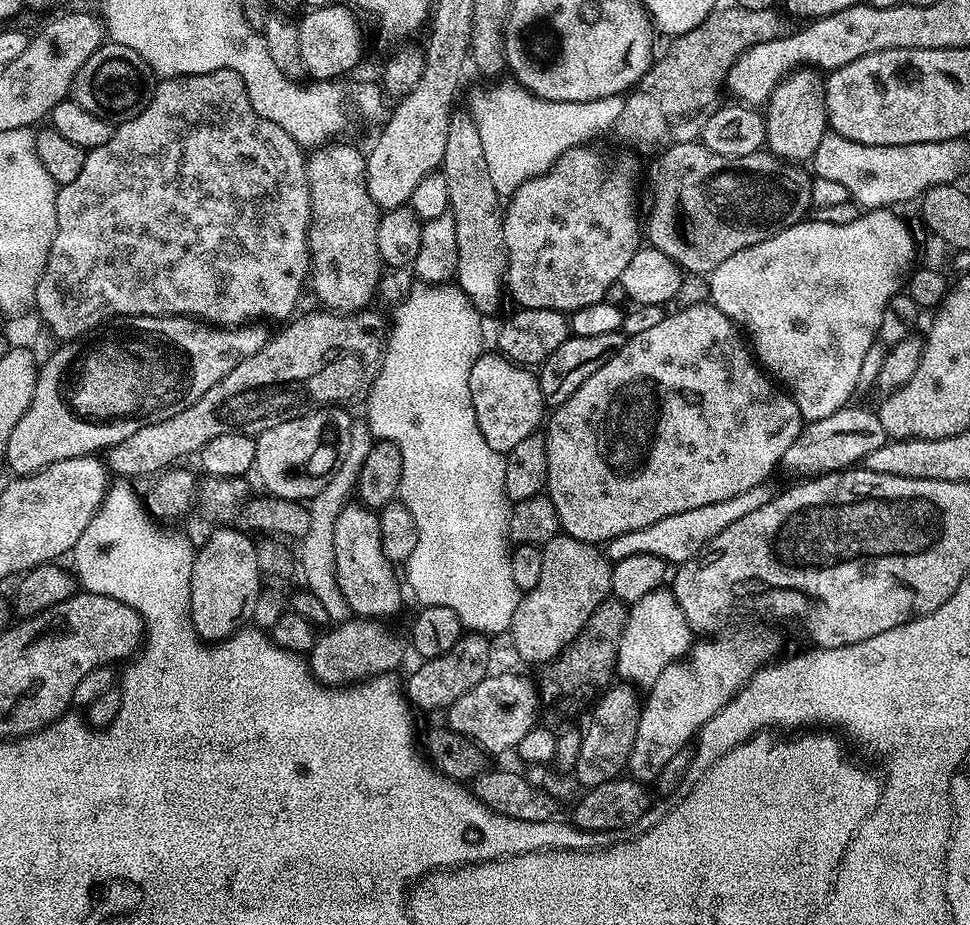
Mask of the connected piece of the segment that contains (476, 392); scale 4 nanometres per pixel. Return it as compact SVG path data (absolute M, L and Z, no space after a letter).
M481 351L480 357L472 364L468 379L470 398L478 418L478 430L482 430L486 446L507 454L518 442L529 438L541 427L546 416L546 405L537 373L531 367L516 364L499 351L488 351Z

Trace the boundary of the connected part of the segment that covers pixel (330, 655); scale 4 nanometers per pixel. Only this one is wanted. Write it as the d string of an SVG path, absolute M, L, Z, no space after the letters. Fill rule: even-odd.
M349 618L337 623L333 632L317 635L310 653L312 673L326 686L351 686L369 676L395 673L404 660L406 640L387 628L380 618Z

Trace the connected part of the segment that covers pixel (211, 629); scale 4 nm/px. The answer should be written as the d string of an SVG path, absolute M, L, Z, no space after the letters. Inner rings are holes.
M218 526L206 542L195 549L193 573L190 574L190 614L192 625L205 642L219 642L233 636L251 621L254 605L258 603L258 594L262 590L262 573L258 566L256 540L239 527Z

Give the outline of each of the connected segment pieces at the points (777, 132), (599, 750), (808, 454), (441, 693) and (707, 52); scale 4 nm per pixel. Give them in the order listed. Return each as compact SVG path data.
M800 66L777 82L766 101L767 151L789 162L811 161L818 142L829 131L828 111L824 101L825 77L819 71Z
M616 682L600 693L596 704L592 708L592 717L588 720L588 728L583 729L581 738L581 754L578 756L577 766L574 771L574 779L584 784L585 789L593 788L599 784L605 784L617 779L627 769L630 750L634 750L634 738L638 738L638 722L640 721L640 709L642 707L641 693L628 682Z
M845 406L830 414L830 418L822 418L805 423L798 438L790 442L790 450L786 450L782 461L792 478L811 478L824 476L827 472L842 472L845 468L859 465L867 461L878 446L886 443L886 433L879 415L868 408L852 408Z
M468 630L458 638L458 642L454 642L454 646L450 646L450 650L446 650L446 654L423 661L419 665L421 668L406 680L409 701L417 709L446 710L451 704L458 702L458 698L462 698L466 690L474 690L474 686L478 686L478 682L482 682L490 674L491 668L488 667L492 664L492 644L488 640L491 639L485 633Z
M733 6L733 8L717 7L694 30L675 37L672 44L664 52L664 57L657 59L649 68L648 73L641 78L638 86L624 96L622 114L618 114L614 125L617 132L624 140L630 140L636 144L690 144L699 137L700 131L706 126L708 119L716 113L720 96L720 88L725 87L728 79L728 71L734 66L734 62L745 52L762 42L770 42L779 36L787 36L790 31L789 17L783 16L776 8L763 8L762 10L750 10Z

